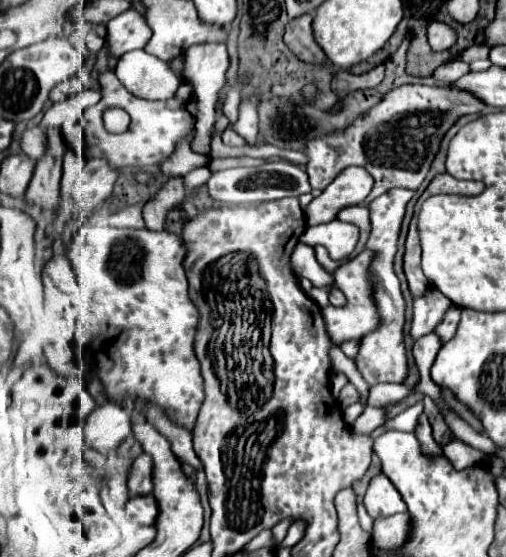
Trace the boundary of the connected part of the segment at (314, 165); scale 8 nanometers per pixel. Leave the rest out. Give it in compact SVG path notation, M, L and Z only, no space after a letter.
M401 85L389 91L383 101L369 111L369 115L357 119L349 131L323 135L307 143L305 153L309 155L309 163L305 171L309 175L309 183L313 189L323 191L345 167L361 165L375 179L375 187L367 197L367 203L395 187L415 191L423 183L449 127L461 115L479 113L483 107L485 105L479 99L465 91L457 91L455 87Z

